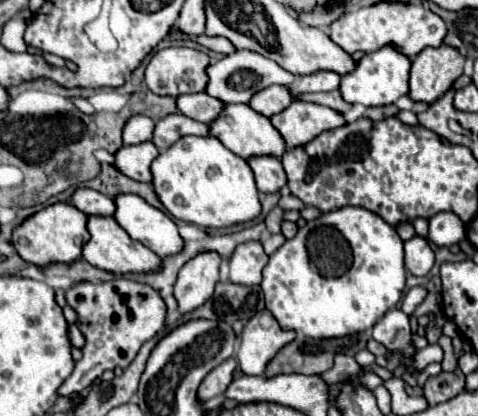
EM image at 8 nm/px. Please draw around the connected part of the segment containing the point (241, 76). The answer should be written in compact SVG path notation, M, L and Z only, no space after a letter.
M235 51L231 55L221 57L215 63L209 63L207 77L209 77L209 83L205 87L205 93L223 101L223 103L249 103L251 97L255 93L259 93L261 89L275 85L275 83L289 85L295 79L295 75L281 69L275 61L271 61L259 53L253 53L253 51Z

